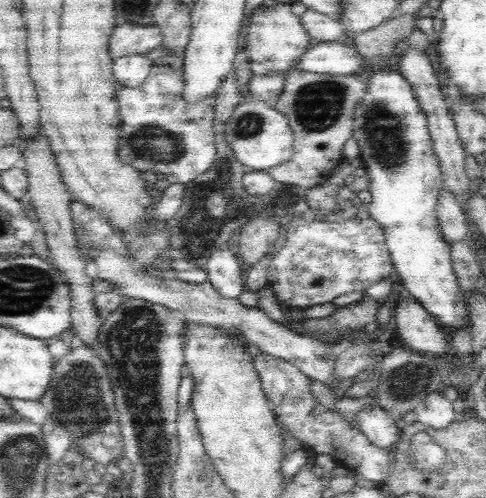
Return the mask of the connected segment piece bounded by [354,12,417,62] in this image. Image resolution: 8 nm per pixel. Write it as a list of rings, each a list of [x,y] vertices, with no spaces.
[[[397,12],[380,26],[354,36],[356,50],[372,62],[388,60],[394,48],[398,48],[398,42],[417,29],[416,21],[412,14]]]

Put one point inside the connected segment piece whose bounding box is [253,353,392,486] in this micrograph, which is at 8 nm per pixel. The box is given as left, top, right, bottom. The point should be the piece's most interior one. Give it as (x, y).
(323, 431)

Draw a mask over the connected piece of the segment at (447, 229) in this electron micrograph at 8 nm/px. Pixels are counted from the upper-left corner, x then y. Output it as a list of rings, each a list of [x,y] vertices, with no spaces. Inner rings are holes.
[[[445,181],[442,182],[442,188],[438,194],[436,212],[446,244],[454,246],[456,242],[460,242],[468,236],[467,217],[453,194],[445,187]]]

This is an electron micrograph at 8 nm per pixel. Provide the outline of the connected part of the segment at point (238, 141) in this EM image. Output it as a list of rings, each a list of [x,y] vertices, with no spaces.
[[[248,98],[243,104],[239,104],[228,120],[225,139],[236,160],[247,169],[242,180],[245,192],[254,196],[268,194],[274,188],[275,180],[267,170],[288,162],[293,153],[293,132],[287,117],[279,110],[274,110],[271,103],[266,104],[260,100],[250,102]]]

